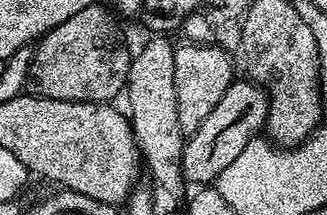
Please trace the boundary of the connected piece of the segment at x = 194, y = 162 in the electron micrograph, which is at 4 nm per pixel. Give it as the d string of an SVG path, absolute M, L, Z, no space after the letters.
M247 78L233 79L232 84L222 94L222 99L210 114L206 114L206 119L198 130L194 130L184 142L184 153L181 158L181 170L184 179L192 186L211 185L246 150L253 138L261 135L262 129L268 123L268 93L259 84L252 83Z

